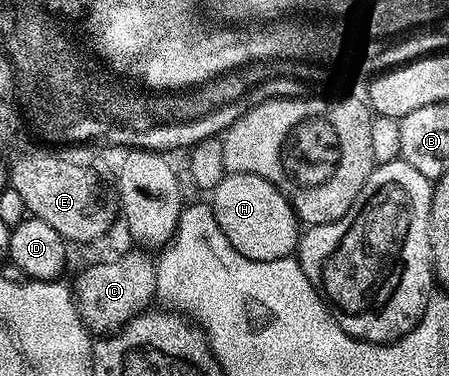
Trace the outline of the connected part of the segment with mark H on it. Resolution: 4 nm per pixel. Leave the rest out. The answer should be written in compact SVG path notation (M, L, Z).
M225 173L224 179L210 191L210 198L218 228L222 228L226 240L230 240L242 256L255 262L278 260L289 257L297 249L301 223L288 195L270 184L270 180L262 180L262 176L253 174Z

